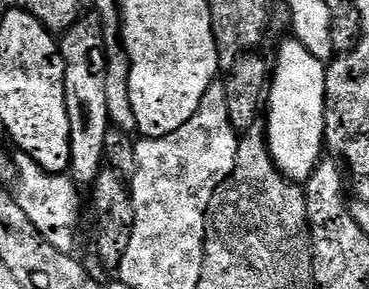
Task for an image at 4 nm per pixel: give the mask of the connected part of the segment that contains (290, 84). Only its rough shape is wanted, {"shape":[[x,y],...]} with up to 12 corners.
{"shape":[[286,39],[264,136],[305,183],[326,149],[326,65]]}

